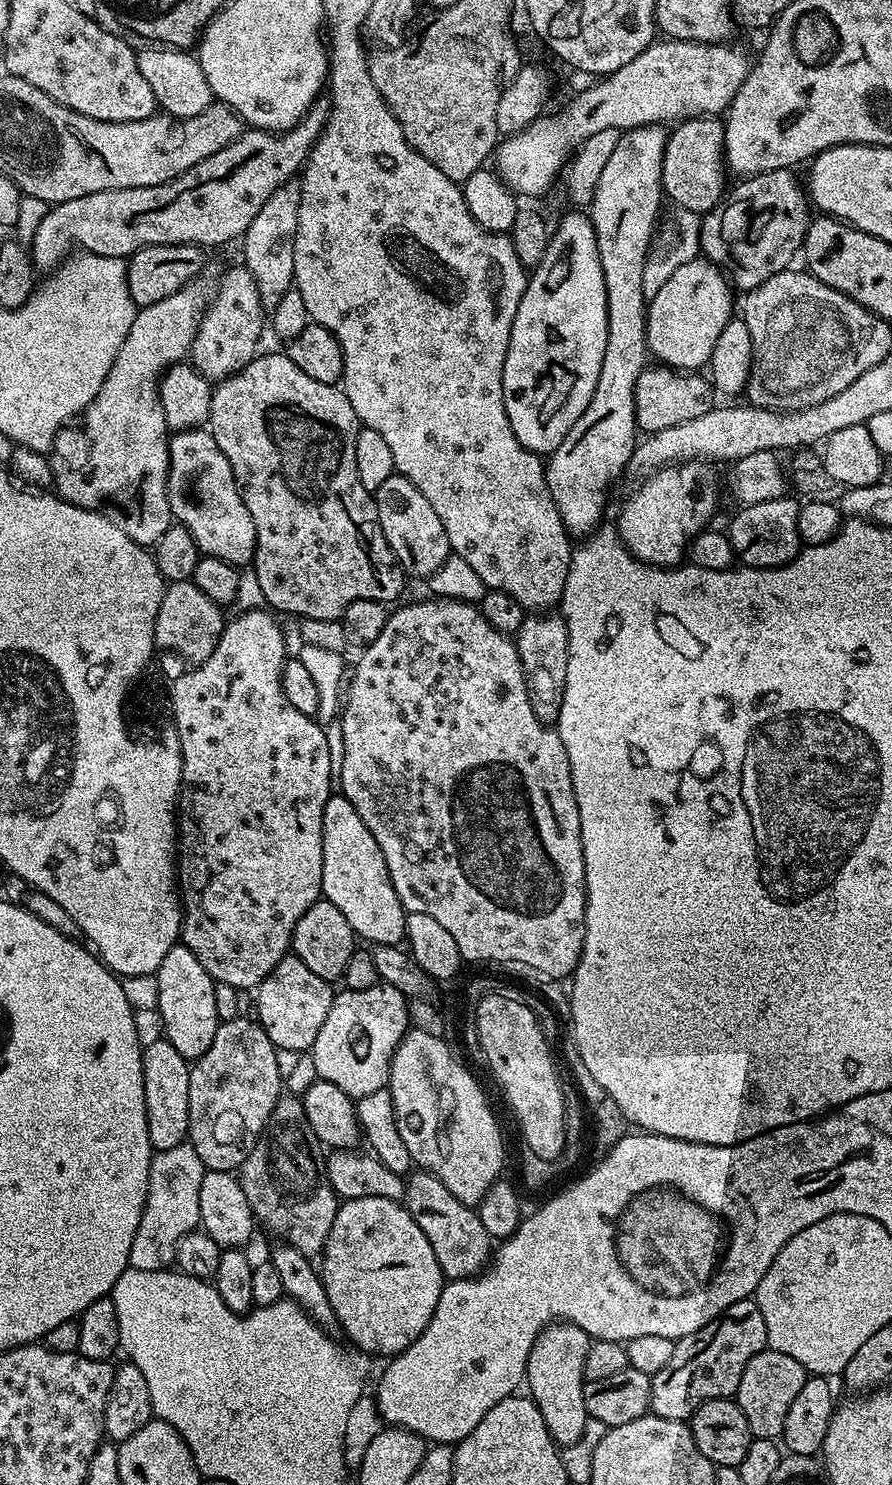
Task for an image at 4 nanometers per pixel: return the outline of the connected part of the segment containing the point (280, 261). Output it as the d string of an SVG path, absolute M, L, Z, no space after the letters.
M293 178L283 188L274 190L270 198L266 198L266 206L258 210L254 222L250 222L242 237L242 264L250 270L258 286L258 298L262 298L262 306L266 310L276 308L278 302L282 302L282 294L286 294L294 286L294 238L298 230L299 205L300 181Z

